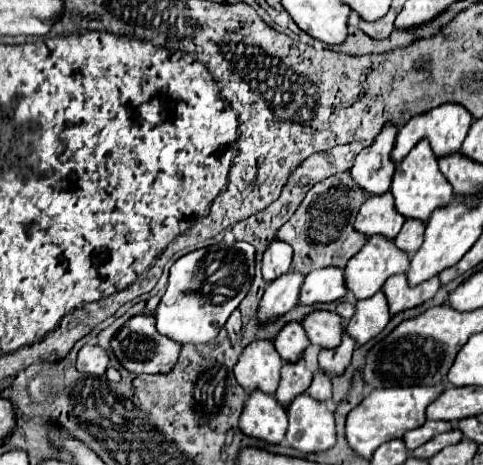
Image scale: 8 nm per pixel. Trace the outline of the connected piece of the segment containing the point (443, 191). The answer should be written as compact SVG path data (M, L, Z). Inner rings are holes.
M427 139L419 141L413 147L413 151L399 163L399 167L395 169L395 175L393 175L391 193L395 197L397 211L405 219L419 219L423 223L427 223L427 219L431 217L431 213L435 209L449 205L449 201L453 199L453 191L451 191L451 185L447 183L447 179L441 175L441 171L437 167L437 159L435 159Z

